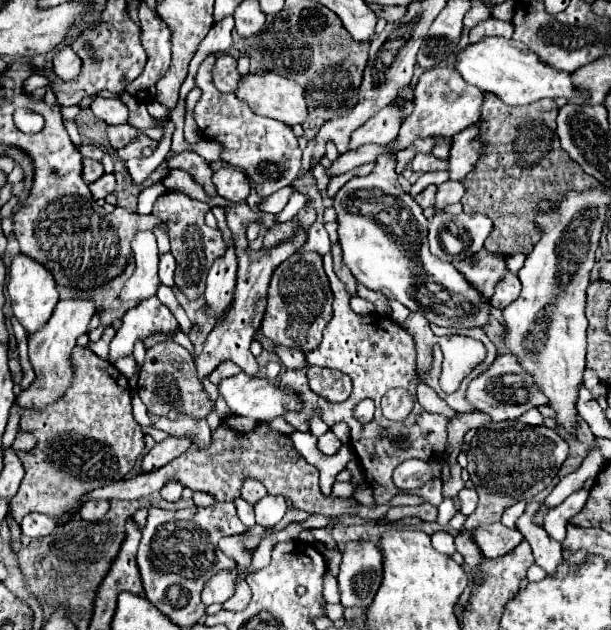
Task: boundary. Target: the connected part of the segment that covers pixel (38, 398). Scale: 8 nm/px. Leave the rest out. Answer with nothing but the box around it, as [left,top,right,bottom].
[16,300,94,412]

